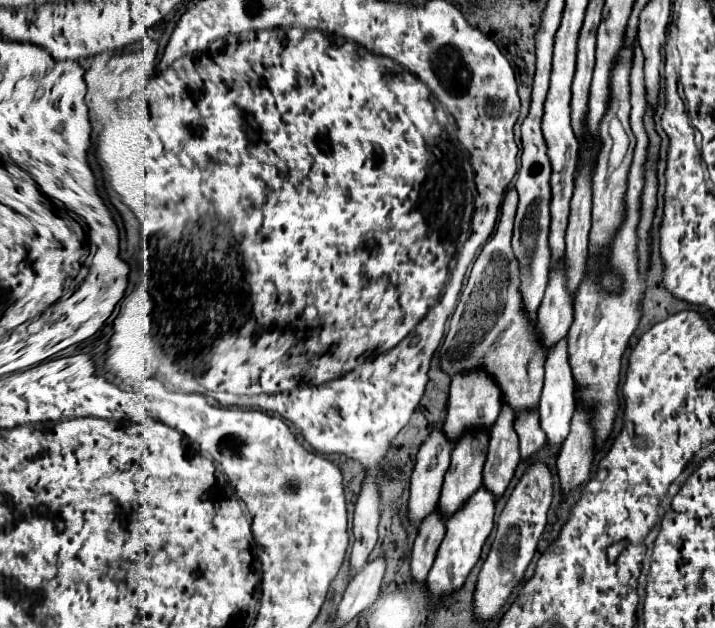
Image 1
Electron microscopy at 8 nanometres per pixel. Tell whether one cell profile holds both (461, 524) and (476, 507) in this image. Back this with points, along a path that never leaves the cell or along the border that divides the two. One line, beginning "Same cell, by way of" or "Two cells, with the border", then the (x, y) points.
Same cell, by way of (467, 515)

